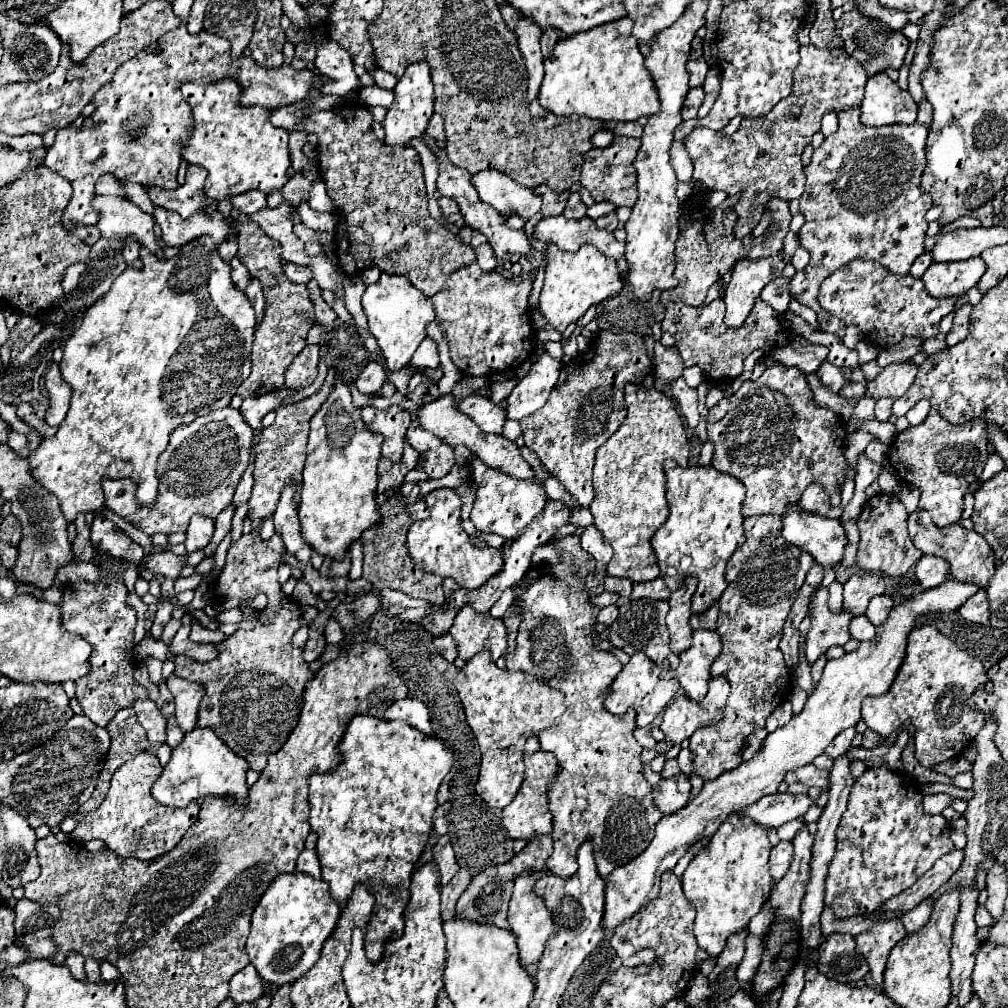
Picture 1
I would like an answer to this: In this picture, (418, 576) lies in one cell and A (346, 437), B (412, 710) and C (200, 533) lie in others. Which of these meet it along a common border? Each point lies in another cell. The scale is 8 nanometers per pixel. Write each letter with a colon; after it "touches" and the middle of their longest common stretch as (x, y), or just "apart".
A: touches (374, 524)
B: apart
C: apart

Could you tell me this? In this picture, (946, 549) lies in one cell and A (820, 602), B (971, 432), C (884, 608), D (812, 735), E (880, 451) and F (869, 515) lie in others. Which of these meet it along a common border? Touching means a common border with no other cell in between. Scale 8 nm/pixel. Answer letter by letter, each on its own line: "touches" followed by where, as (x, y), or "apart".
A: apart
B: touches (933, 521)
C: apart
D: touches (965, 582)
E: apart
F: touches (911, 539)

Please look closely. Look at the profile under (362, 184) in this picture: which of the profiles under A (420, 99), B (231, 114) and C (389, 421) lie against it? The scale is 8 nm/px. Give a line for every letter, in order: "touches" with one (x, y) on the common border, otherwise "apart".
A: touches (392, 147)
B: touches (276, 125)
C: apart

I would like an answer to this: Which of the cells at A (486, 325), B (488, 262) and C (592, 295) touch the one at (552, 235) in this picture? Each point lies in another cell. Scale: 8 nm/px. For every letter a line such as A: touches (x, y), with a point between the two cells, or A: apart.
A: apart
B: apart
C: touches (590, 245)

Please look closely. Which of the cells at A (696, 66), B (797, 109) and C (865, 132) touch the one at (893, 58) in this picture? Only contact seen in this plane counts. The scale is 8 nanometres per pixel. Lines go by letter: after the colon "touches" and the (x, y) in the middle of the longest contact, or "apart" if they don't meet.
A: apart
B: touches (855, 59)
C: apart

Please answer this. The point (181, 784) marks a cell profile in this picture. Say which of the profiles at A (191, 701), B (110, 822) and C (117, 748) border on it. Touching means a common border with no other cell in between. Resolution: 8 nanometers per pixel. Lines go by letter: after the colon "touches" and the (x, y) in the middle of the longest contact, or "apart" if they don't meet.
A: touches (190, 730)
B: touches (168, 805)
C: apart

